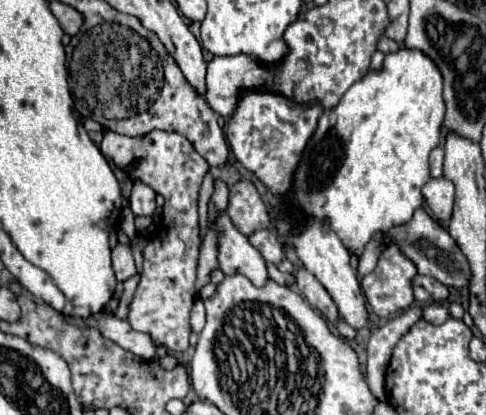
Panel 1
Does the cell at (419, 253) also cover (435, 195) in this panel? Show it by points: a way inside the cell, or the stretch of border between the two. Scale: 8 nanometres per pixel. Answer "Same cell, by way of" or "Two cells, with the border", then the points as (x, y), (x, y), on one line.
Two cells, with the border (425, 207), (441, 226), (447, 228)

